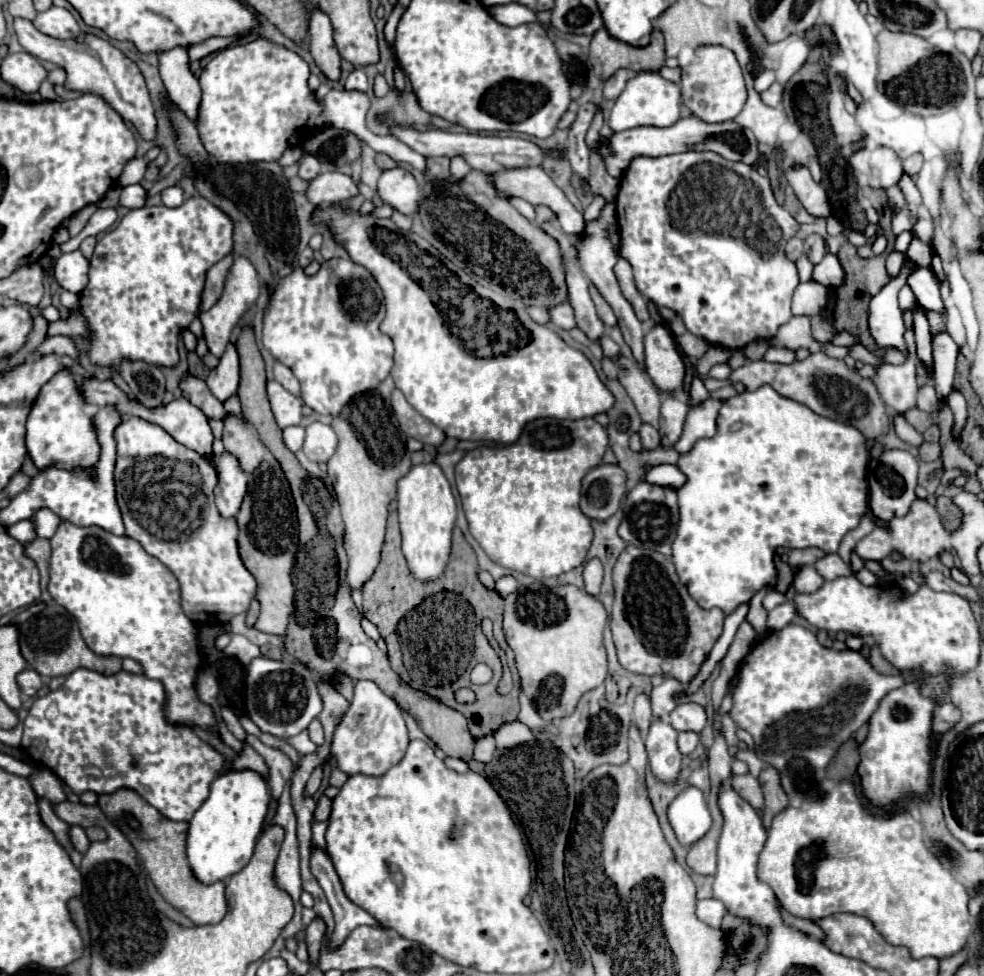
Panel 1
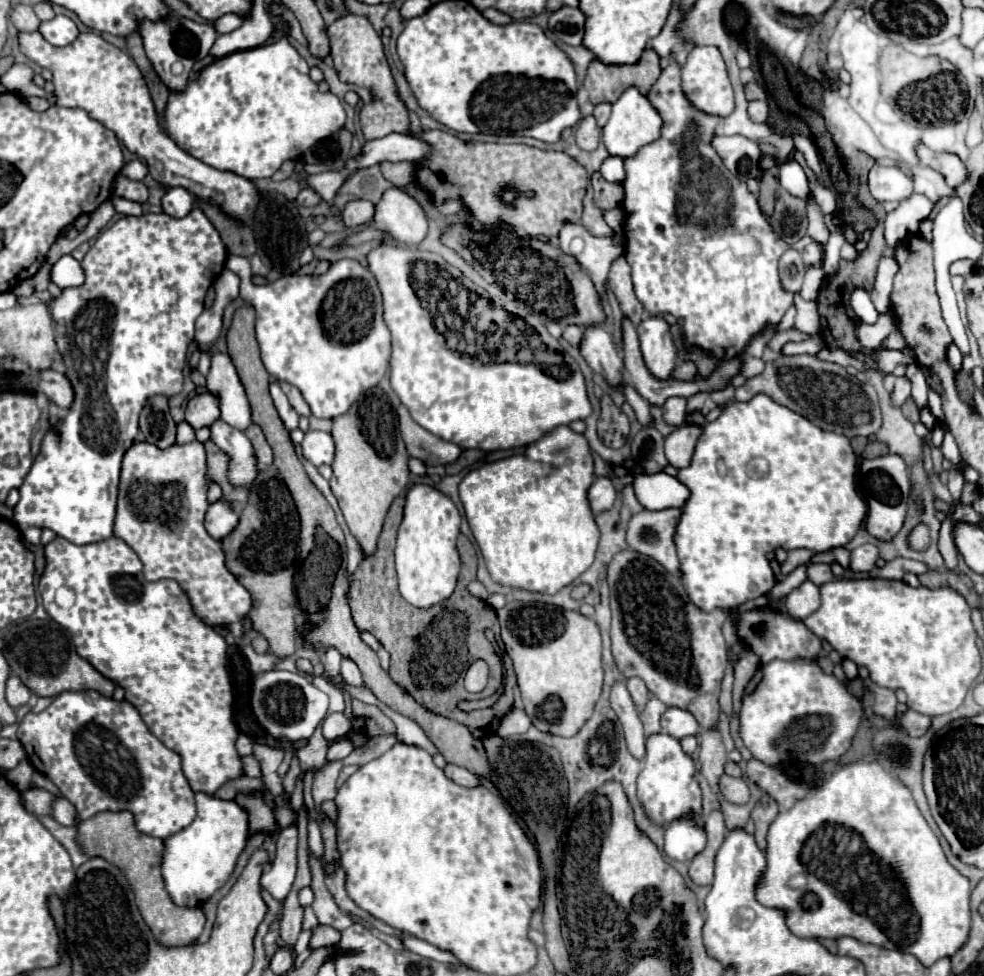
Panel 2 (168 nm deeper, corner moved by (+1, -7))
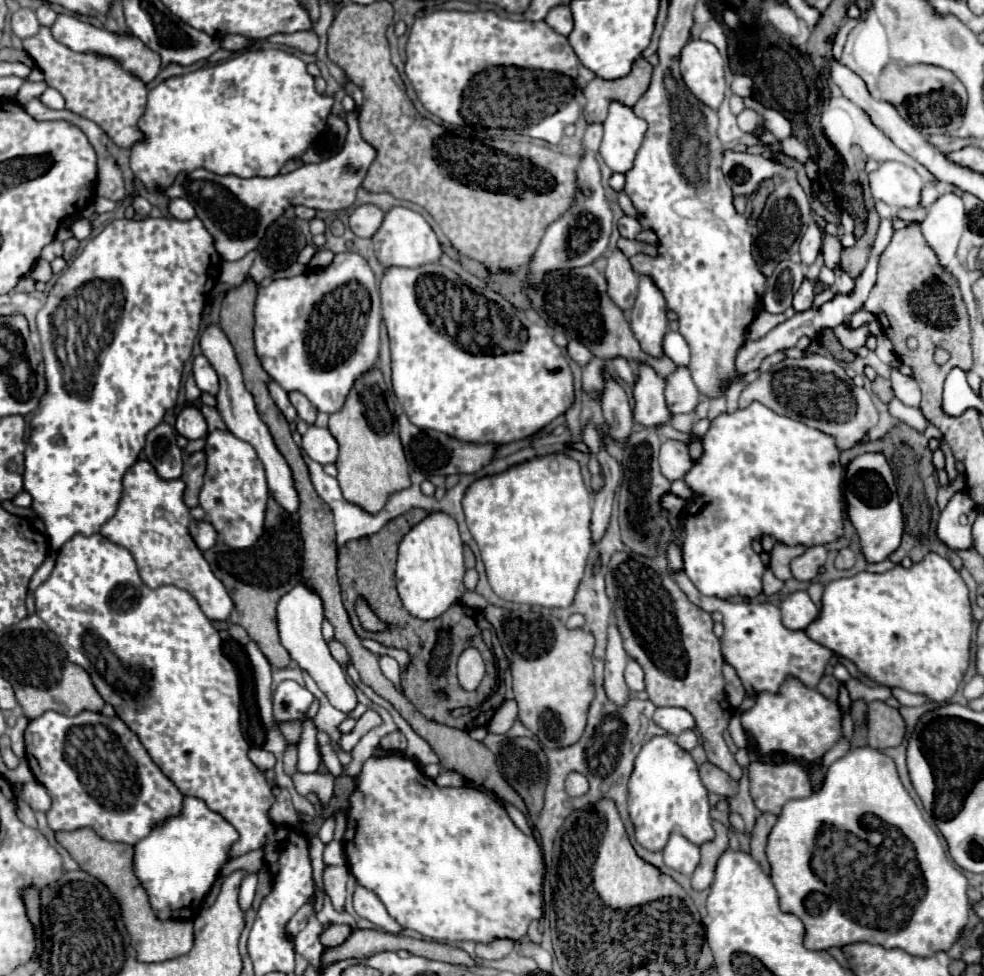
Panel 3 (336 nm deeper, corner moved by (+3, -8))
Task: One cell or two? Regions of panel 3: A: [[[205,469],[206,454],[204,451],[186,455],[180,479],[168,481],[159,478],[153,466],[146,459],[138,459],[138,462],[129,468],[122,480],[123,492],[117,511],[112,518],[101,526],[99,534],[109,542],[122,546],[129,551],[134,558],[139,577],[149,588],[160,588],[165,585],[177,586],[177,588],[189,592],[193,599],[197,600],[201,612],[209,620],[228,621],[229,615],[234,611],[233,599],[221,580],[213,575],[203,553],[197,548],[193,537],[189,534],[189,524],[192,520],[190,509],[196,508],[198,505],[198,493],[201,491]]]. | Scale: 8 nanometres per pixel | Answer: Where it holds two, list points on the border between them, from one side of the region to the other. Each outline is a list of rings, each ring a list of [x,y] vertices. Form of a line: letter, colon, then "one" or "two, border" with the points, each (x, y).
A: two, border (179, 479), (184, 484), (182, 500), (190, 508)

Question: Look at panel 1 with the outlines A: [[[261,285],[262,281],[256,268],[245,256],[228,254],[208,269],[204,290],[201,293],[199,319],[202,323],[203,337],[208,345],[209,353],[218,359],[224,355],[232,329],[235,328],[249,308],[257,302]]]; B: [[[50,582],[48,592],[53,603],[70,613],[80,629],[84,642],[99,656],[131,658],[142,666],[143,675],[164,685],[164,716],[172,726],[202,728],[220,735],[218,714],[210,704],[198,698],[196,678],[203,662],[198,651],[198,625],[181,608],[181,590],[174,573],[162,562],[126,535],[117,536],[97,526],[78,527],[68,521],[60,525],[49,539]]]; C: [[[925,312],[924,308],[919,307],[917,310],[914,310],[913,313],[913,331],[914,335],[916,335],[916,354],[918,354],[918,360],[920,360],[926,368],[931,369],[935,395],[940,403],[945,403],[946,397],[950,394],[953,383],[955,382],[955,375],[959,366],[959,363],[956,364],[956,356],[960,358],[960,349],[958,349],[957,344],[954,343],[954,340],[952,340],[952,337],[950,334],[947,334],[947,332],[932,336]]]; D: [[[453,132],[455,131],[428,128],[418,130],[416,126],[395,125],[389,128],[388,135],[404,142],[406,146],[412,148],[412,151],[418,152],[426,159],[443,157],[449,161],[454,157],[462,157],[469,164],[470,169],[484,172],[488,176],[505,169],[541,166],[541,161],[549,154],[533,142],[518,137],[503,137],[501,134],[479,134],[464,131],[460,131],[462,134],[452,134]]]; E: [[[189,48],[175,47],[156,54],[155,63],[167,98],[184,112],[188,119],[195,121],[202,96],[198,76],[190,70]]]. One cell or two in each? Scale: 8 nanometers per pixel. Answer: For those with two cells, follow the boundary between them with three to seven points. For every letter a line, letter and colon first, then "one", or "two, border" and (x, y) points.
A: two, border (234, 255), (225, 275), (221, 295), (210, 307), (201, 311)
B: one
C: two, border (933, 336), (930, 342), (931, 368)
D: one
E: one

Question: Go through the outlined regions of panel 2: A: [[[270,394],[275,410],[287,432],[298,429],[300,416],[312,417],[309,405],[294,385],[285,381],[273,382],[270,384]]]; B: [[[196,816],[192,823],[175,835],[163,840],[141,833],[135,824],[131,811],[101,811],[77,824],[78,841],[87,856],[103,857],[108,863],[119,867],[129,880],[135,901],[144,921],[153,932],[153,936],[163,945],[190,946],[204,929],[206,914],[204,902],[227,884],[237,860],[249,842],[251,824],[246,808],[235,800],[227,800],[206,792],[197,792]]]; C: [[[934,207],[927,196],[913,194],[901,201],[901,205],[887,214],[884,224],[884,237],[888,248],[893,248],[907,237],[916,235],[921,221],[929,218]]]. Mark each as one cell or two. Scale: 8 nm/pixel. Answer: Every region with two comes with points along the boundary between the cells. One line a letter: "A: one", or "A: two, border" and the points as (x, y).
A: two, border (278, 382), (288, 403), (300, 415)
B: two, border (164, 840), (160, 872), (169, 896), (179, 905), (192, 907), (203, 904)
C: one

